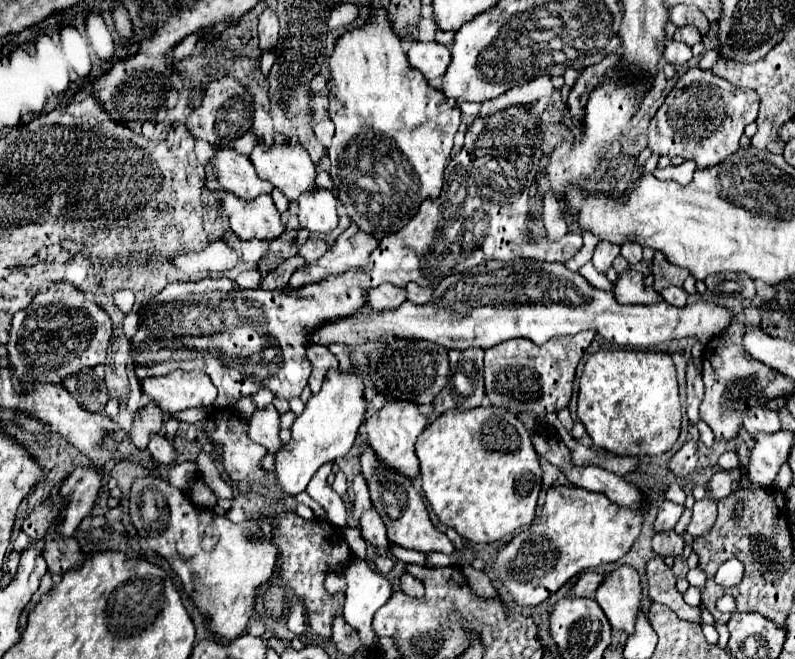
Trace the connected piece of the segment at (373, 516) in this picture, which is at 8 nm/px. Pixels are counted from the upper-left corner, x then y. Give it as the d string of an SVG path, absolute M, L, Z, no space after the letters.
M374 508L362 514L362 518L360 518L360 530L362 530L362 538L372 548L378 548L382 552L388 550L390 540L386 536L386 526L382 524L382 518L378 516L378 512Z

